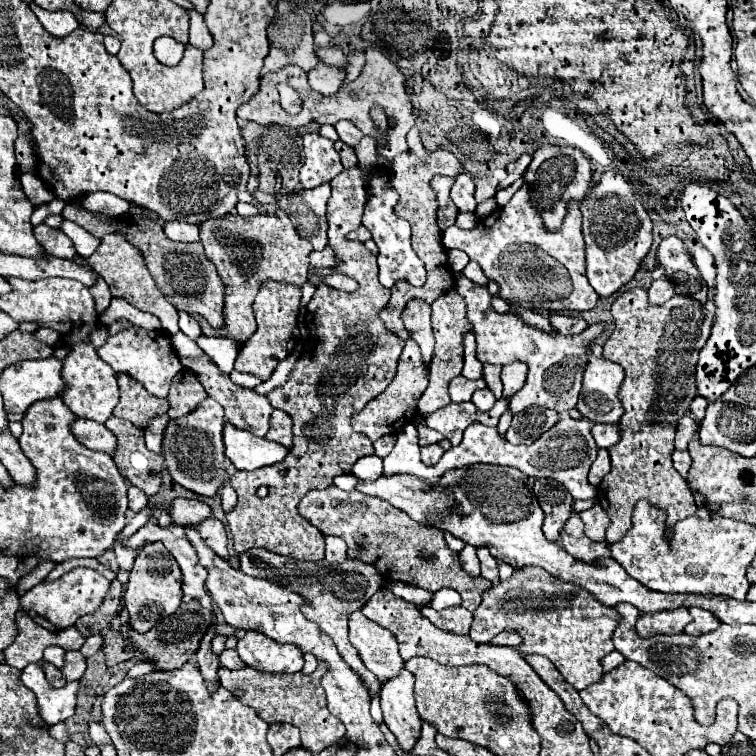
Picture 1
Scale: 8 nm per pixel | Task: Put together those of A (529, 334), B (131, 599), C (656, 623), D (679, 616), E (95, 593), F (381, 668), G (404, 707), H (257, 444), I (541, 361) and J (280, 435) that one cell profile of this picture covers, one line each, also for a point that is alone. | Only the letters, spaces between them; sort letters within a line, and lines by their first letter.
A I
B
C D
E
F
G
H
J

